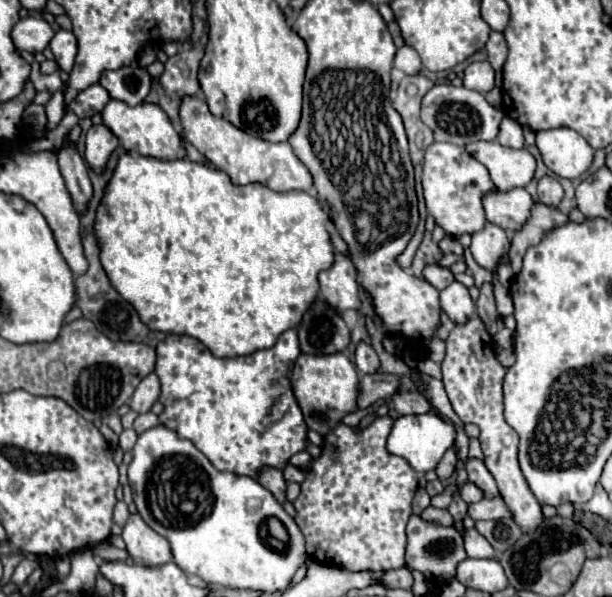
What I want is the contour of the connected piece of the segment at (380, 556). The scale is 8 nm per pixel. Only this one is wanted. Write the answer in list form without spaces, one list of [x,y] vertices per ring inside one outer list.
[[[391,416],[375,418],[365,430],[351,430],[343,422],[331,434],[323,436],[321,456],[311,460],[301,492],[295,500],[295,522],[305,534],[307,554],[317,562],[331,562],[351,572],[359,570],[395,570],[405,564],[405,526],[411,516],[411,502],[419,484],[419,474],[411,470],[405,458],[387,454],[387,434],[391,432]]]

